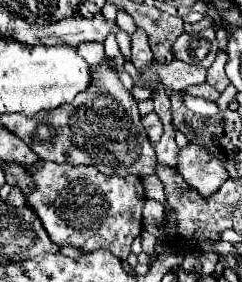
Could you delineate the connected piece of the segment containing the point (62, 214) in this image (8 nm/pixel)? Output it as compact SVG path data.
M42 162L30 174L36 180L36 190L26 198L42 220L48 236L60 246L78 246L86 252L106 248L120 260L130 254L130 244L142 232L144 186L136 176L106 176L90 166Z

